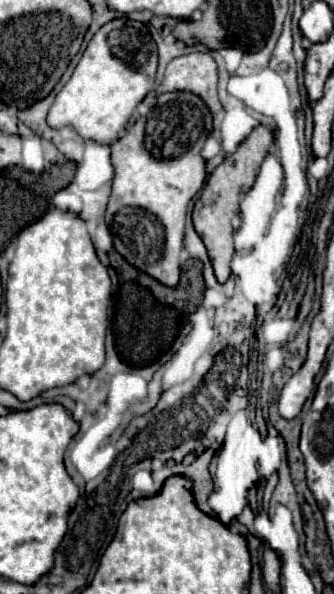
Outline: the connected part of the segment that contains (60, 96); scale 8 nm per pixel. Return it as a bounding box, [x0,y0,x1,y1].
[47,19,157,145]

